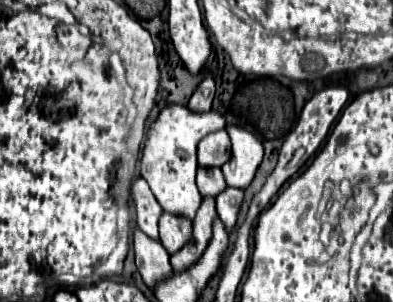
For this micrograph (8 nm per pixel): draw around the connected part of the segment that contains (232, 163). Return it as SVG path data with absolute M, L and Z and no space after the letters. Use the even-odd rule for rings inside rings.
M226 126L226 130L232 140L232 156L226 166L222 166L224 178L228 186L246 188L252 182L258 164L262 162L262 140L250 128L244 126Z

